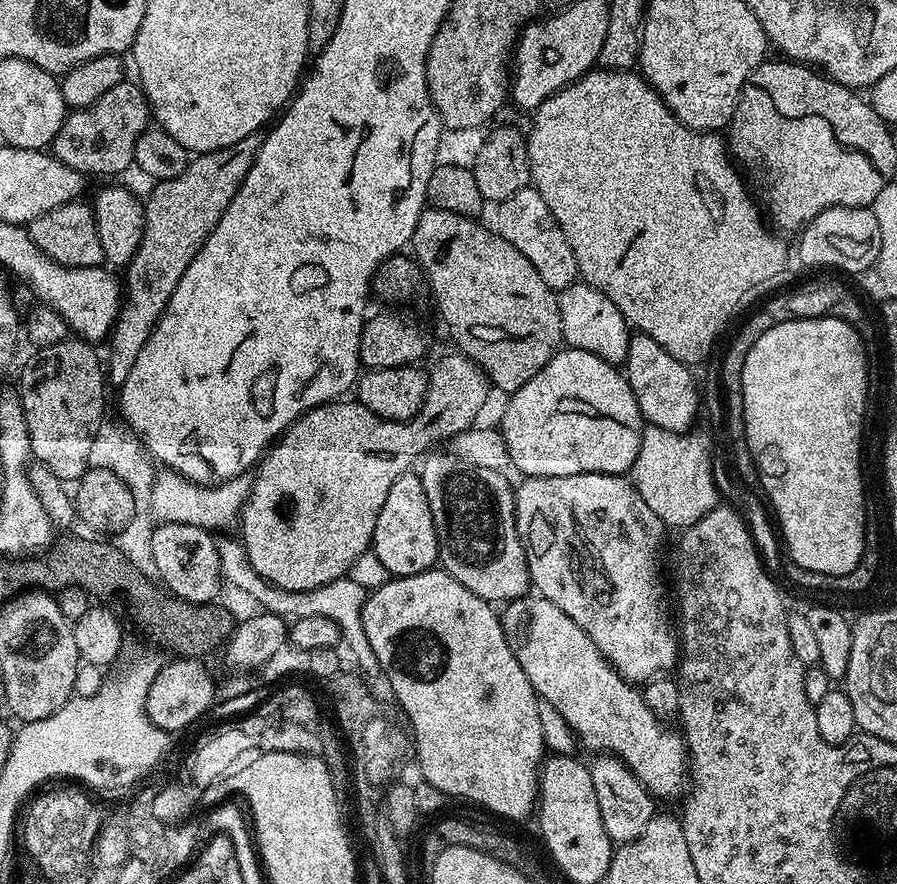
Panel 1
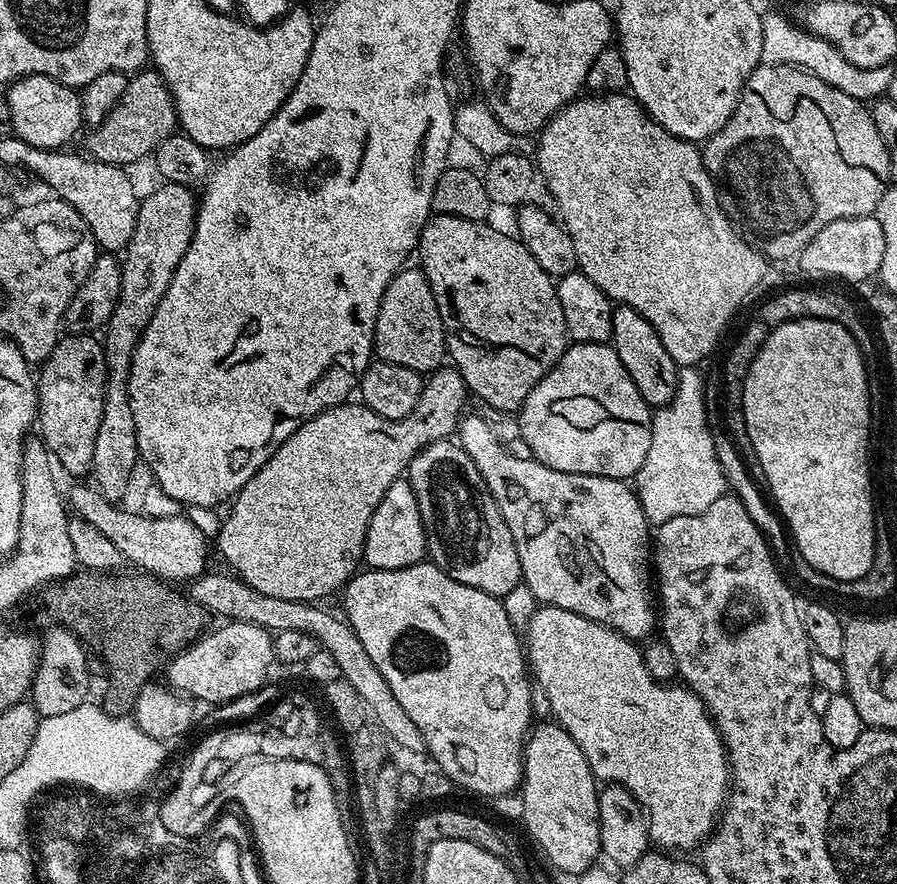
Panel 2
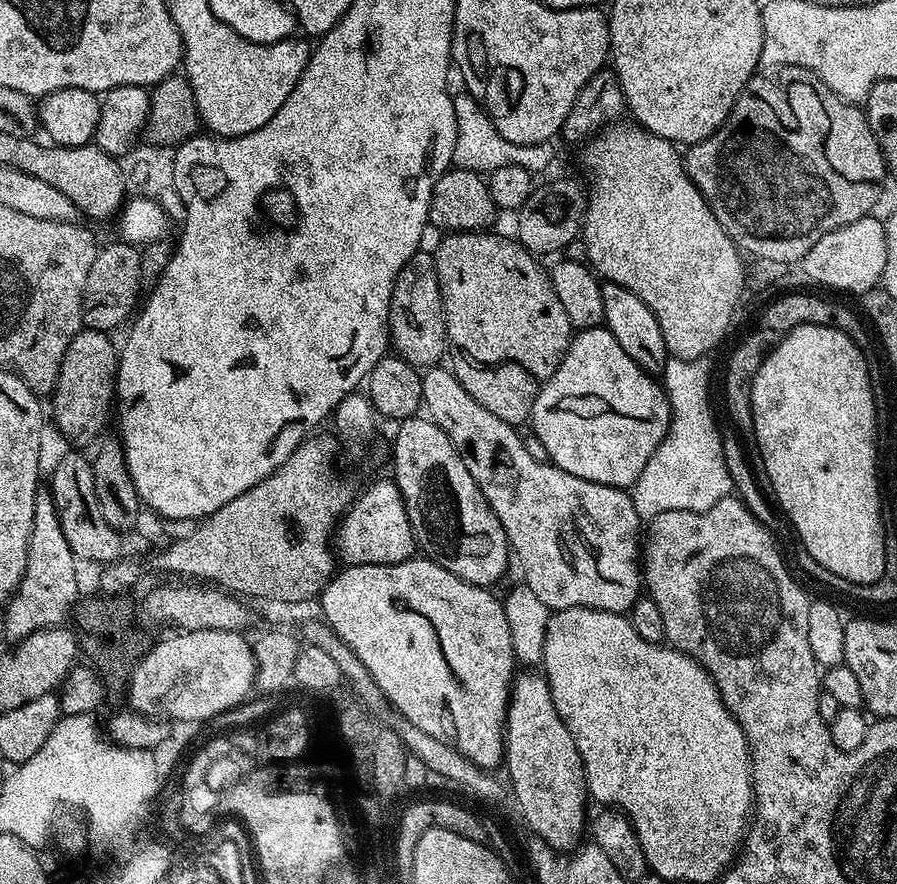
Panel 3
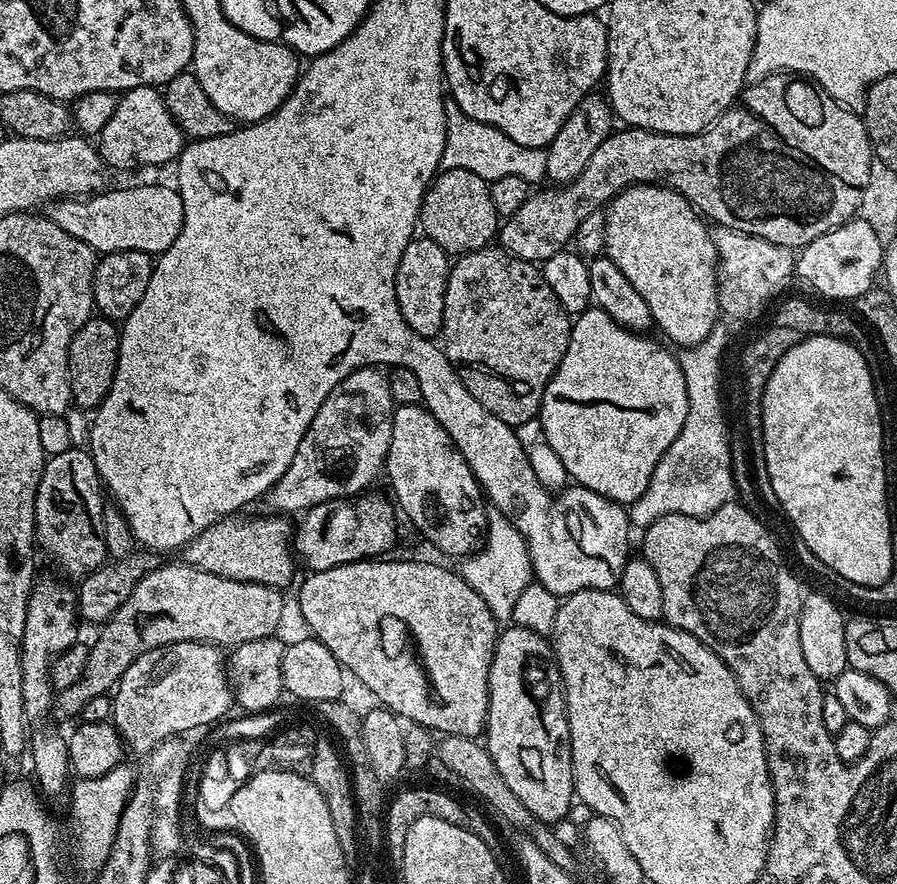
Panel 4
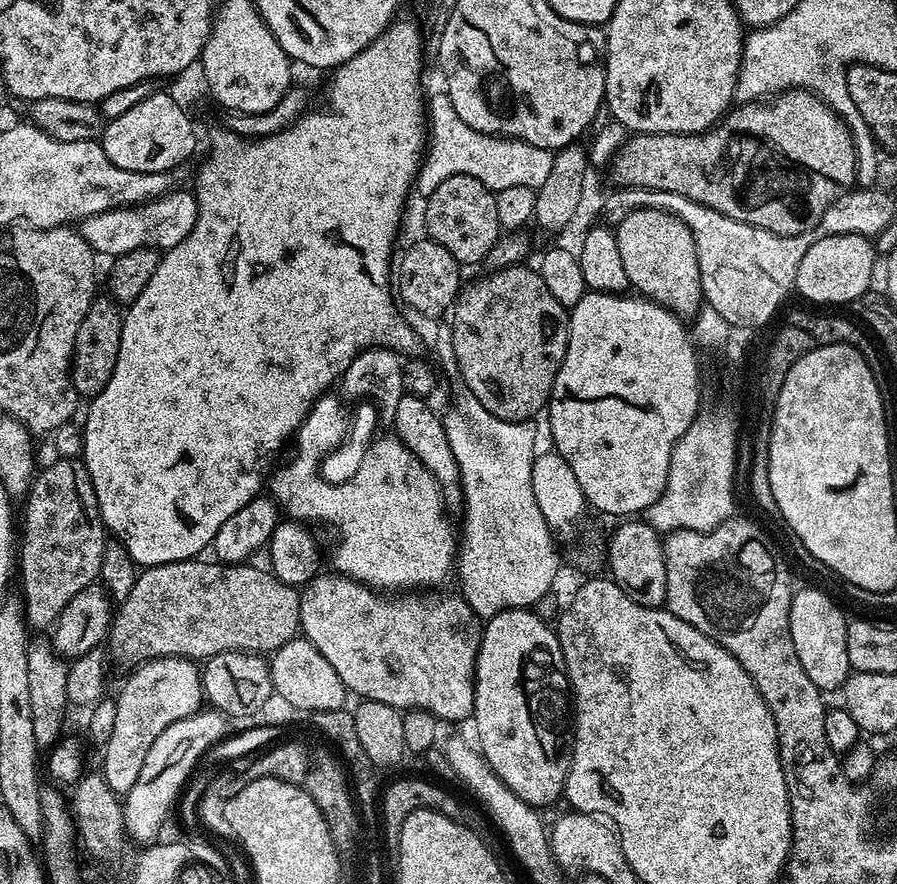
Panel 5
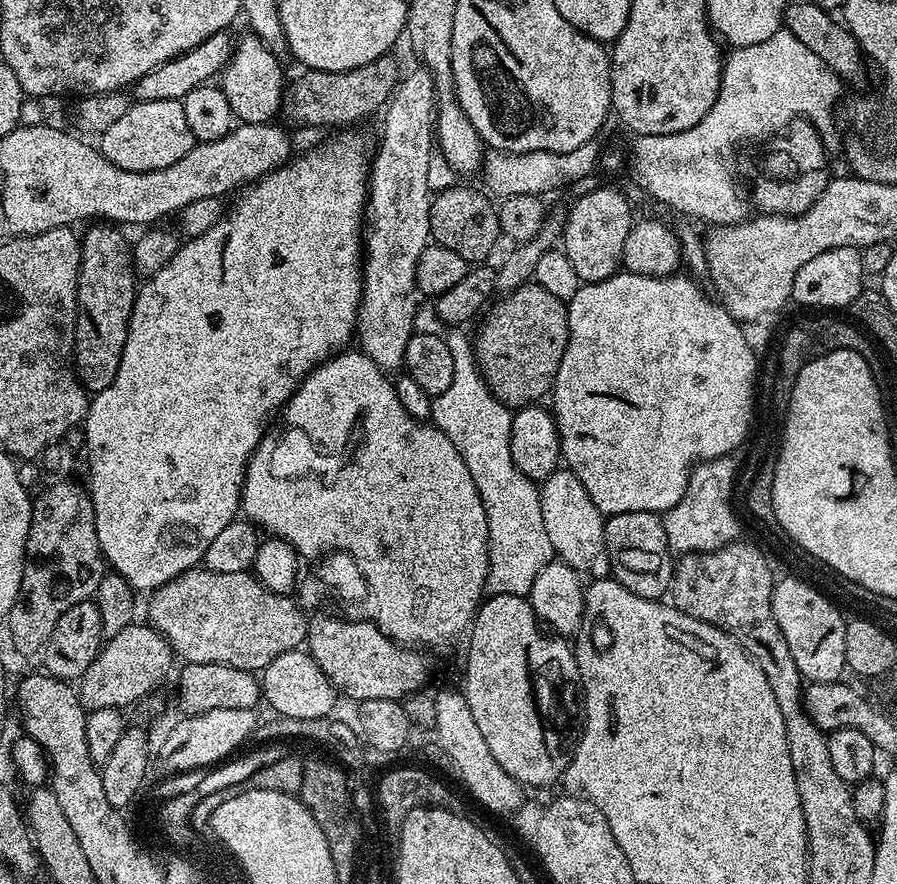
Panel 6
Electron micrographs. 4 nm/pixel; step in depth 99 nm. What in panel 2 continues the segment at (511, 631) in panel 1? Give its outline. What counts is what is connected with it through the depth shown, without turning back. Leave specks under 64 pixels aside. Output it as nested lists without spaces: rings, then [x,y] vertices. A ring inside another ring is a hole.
[[[551,606],[537,607],[537,612],[528,620],[528,636],[526,632],[526,663],[530,669],[531,679],[535,687],[544,691],[548,704],[552,707],[555,723],[565,728],[578,742],[582,754],[586,754],[586,762],[590,762],[590,770],[595,774],[597,781],[605,785],[617,784],[622,786],[634,797],[644,810],[648,818],[648,838],[657,849],[668,854],[688,854],[688,851],[699,849],[704,841],[712,834],[717,820],[720,819],[724,801],[727,800],[730,791],[730,769],[728,767],[728,752],[712,721],[704,703],[687,686],[680,682],[661,682],[653,678],[650,670],[646,670],[643,651],[633,641],[625,638],[620,632],[608,628],[604,624],[594,622],[582,614],[574,614],[570,610],[562,610]]]

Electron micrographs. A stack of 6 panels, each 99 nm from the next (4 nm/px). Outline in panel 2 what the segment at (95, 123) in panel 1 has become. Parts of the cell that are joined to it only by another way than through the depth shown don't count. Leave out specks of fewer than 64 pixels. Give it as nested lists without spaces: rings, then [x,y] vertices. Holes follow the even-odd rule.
[[[141,70],[129,79],[122,98],[106,114],[101,124],[95,125],[88,136],[87,155],[98,162],[129,166],[153,155],[160,143],[169,140],[177,131],[178,121],[174,98],[166,82],[155,70]]]

